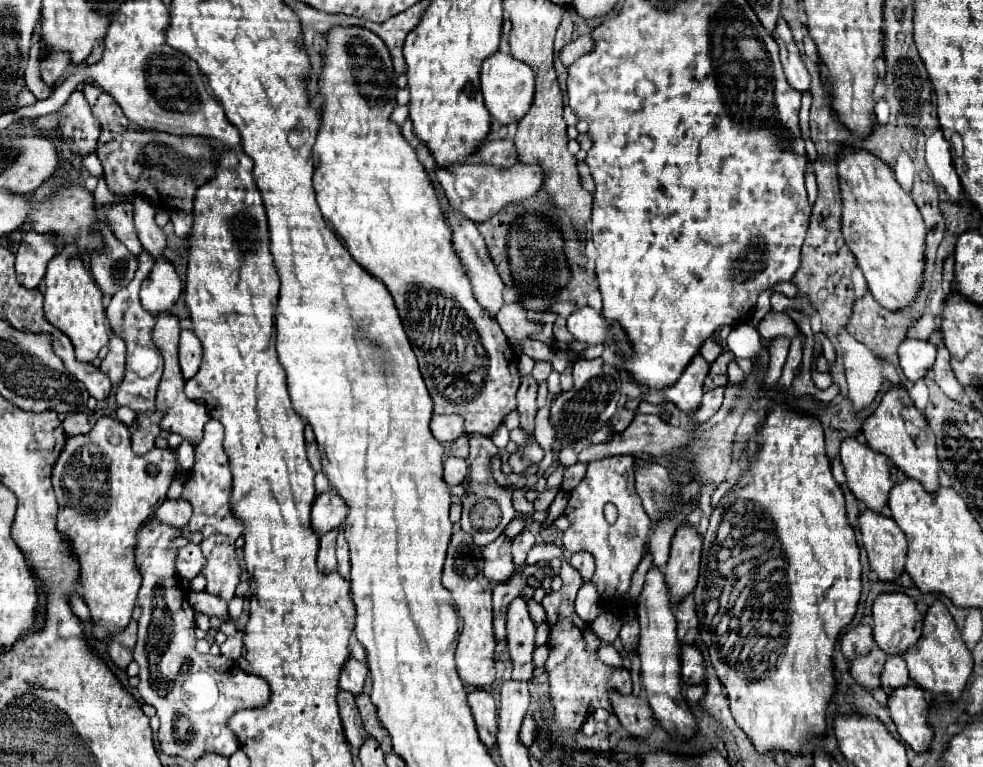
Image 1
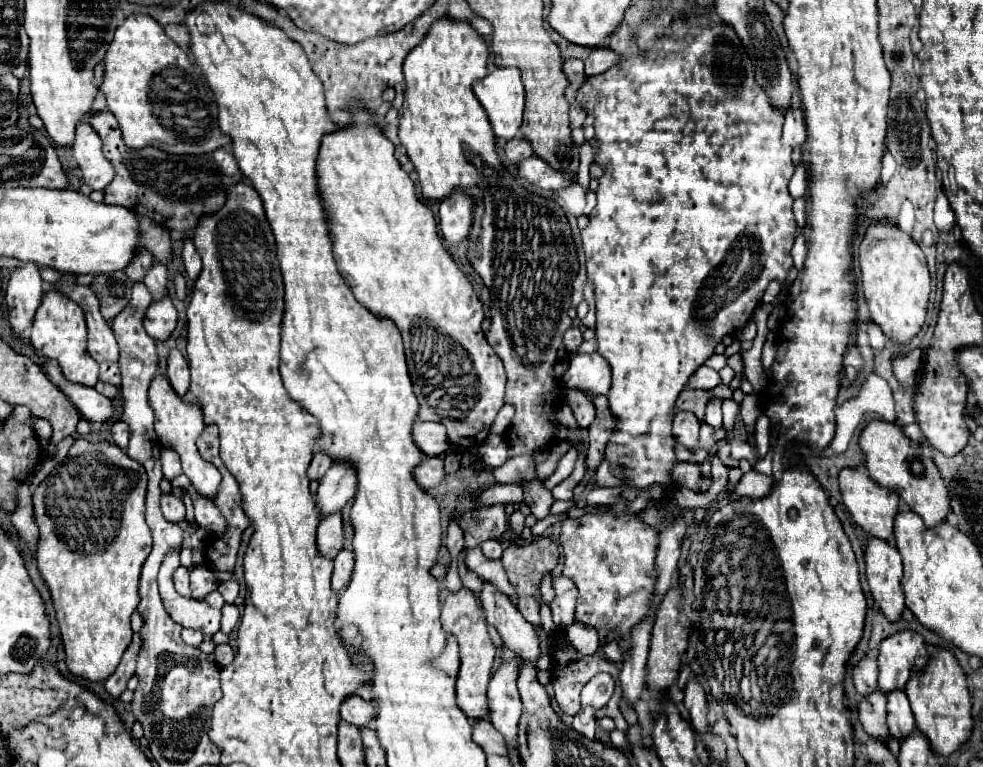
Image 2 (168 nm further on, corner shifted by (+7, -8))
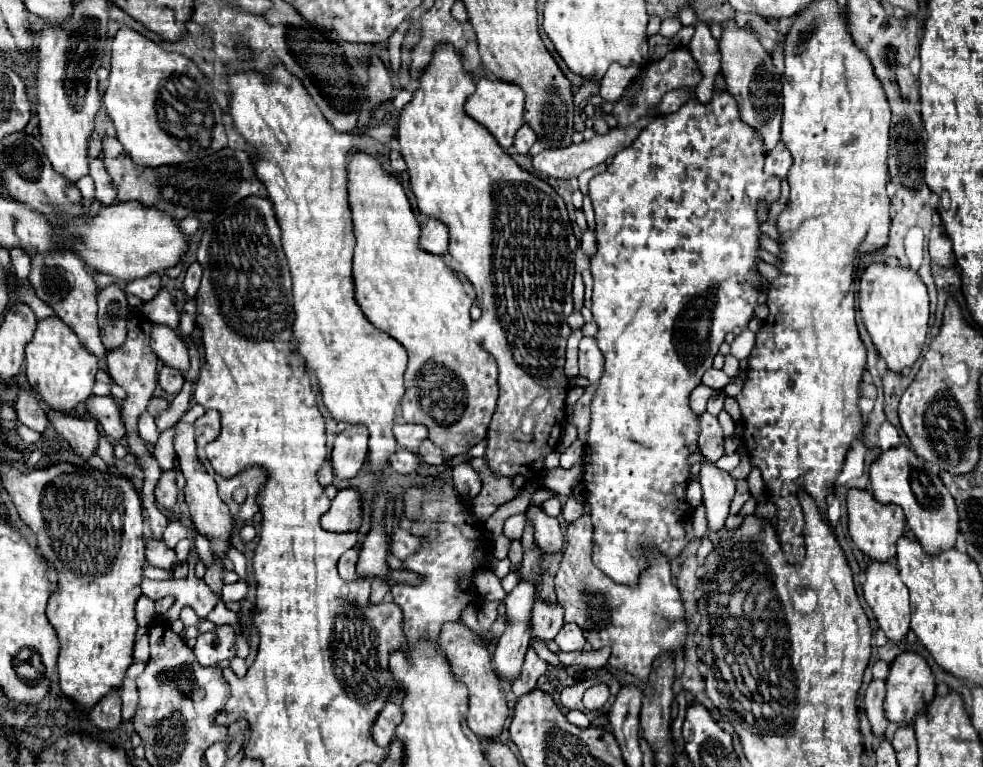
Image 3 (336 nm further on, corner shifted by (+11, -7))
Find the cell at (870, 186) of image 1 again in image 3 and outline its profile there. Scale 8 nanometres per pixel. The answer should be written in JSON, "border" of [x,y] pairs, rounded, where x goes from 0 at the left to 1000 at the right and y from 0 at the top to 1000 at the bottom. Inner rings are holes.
{"border":[[[888,342],[878,352],[874,370],[874,404],[886,443],[908,485],[919,485],[935,467],[945,422],[945,383],[935,357],[923,347]]]}

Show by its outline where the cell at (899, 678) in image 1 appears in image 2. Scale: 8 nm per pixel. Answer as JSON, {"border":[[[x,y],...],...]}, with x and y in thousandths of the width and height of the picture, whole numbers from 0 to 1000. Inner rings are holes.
{"border":[[[908,901],[902,906],[902,943],[906,958],[917,966],[931,953],[931,935],[925,922],[925,911],[919,901]]]}

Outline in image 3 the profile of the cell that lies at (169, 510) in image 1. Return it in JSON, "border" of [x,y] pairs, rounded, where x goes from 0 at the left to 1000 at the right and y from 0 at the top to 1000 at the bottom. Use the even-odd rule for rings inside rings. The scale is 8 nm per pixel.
{"border":[[[168,615],[168,618],[162,623],[160,634],[158,634],[160,657],[162,657],[164,662],[168,662],[168,665],[174,665],[174,662],[178,660],[178,654],[180,654],[180,644],[182,644],[182,639],[180,639],[180,634],[178,634],[178,618],[176,618],[176,615]]]}

